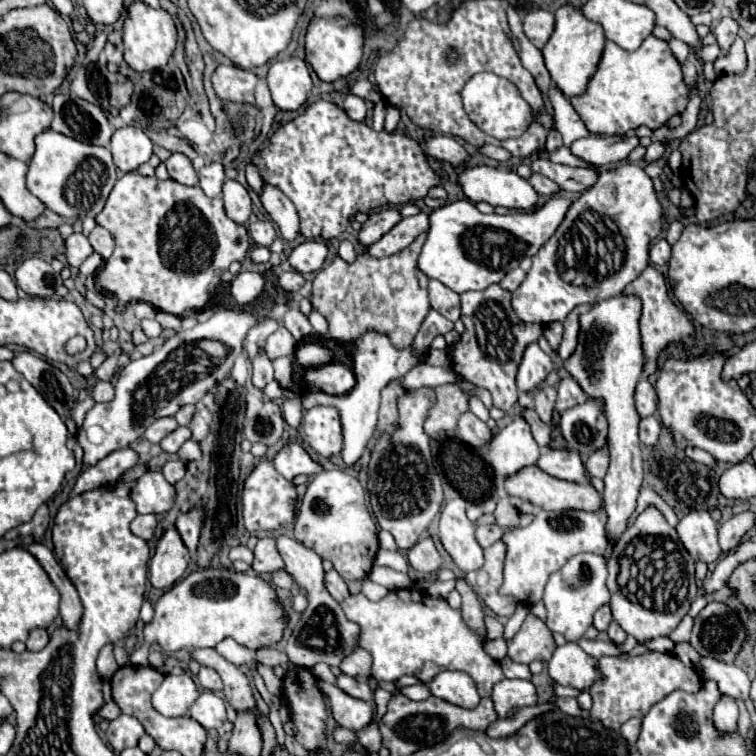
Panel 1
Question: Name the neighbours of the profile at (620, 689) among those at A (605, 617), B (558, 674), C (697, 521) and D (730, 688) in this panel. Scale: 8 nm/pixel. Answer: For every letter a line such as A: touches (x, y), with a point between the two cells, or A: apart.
A: apart
B: touches (598, 676)
C: apart
D: touches (700, 673)

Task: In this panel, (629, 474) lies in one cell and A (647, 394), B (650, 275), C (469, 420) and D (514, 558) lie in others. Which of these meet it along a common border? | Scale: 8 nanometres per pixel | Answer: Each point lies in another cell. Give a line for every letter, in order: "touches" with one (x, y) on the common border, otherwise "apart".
A: touches (634, 398)
B: touches (639, 327)
C: apart
D: touches (606, 524)

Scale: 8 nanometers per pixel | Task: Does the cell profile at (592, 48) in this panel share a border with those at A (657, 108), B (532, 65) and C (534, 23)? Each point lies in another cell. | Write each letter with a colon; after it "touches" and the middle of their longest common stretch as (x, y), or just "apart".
A: touches (593, 72)
B: touches (546, 66)
C: touches (553, 30)

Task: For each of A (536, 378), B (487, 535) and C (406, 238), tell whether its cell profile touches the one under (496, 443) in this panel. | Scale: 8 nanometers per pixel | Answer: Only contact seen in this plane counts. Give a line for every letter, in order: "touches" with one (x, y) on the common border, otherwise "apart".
A: apart
B: apart
C: apart

